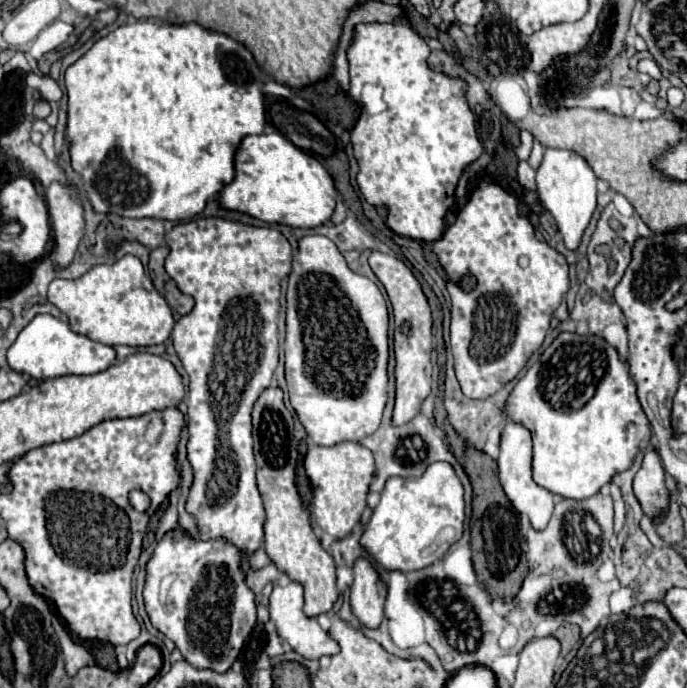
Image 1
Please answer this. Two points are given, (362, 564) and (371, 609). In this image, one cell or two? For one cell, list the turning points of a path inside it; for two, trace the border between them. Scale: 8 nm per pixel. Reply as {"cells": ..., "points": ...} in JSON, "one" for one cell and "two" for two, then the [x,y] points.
{"cells":"one","points":[[374,611]]}

